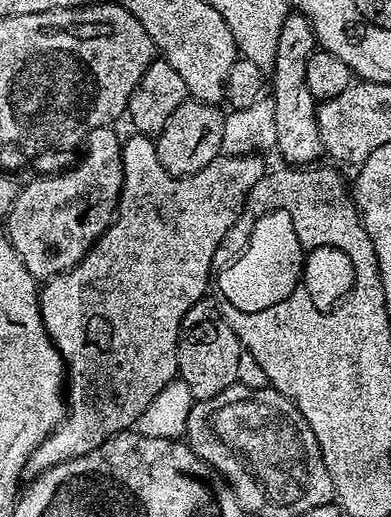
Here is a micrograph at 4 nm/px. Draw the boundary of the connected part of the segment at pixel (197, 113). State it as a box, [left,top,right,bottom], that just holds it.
[155,100,225,178]

